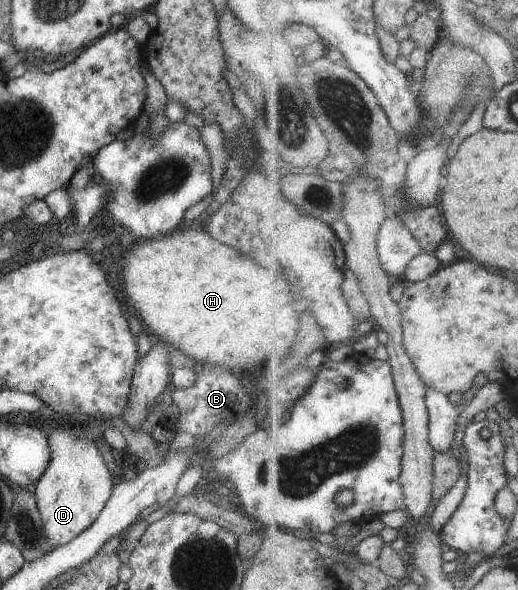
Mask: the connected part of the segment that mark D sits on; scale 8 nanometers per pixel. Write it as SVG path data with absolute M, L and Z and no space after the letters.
M53 430L46 436L46 440L51 452L51 458L45 471L35 484L31 487L31 492L36 501L37 512L41 524L43 524L43 538L53 544L53 548L67 544L75 536L78 536L85 528L88 528L99 515L99 512L105 506L109 494L113 489L111 474L105 466L105 460L101 452L97 450L95 441L79 438L79 432L72 433L65 430Z

